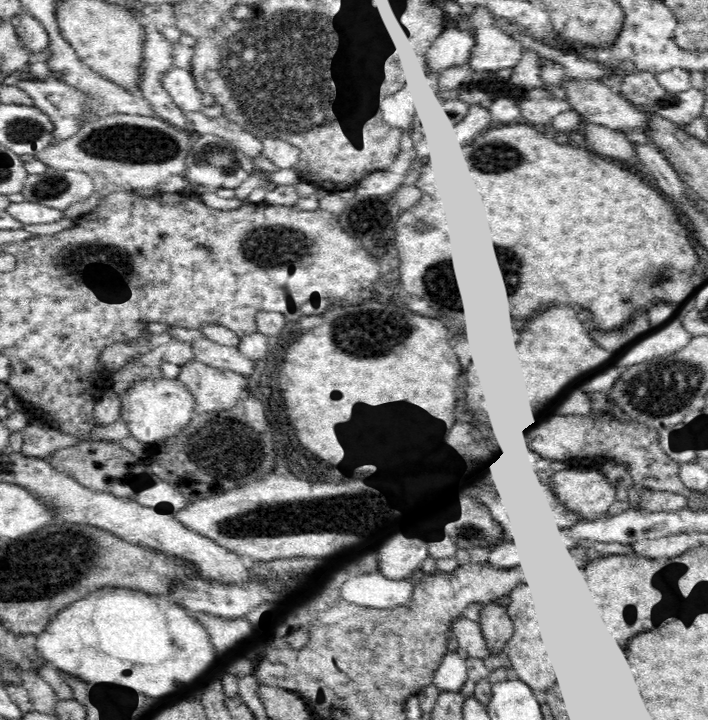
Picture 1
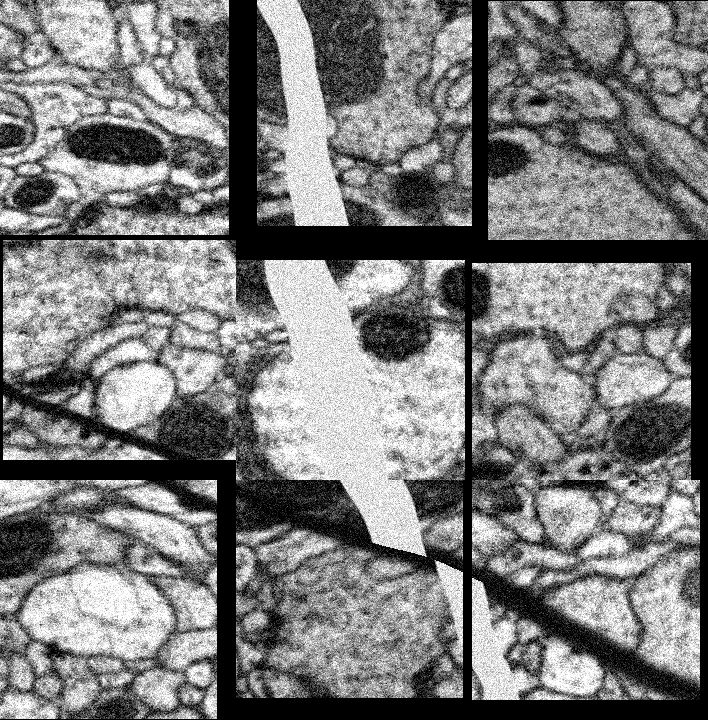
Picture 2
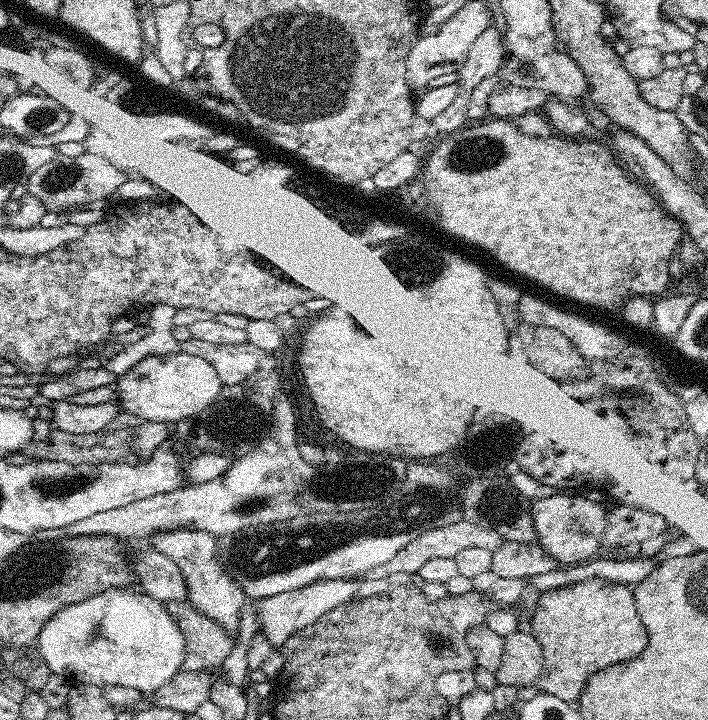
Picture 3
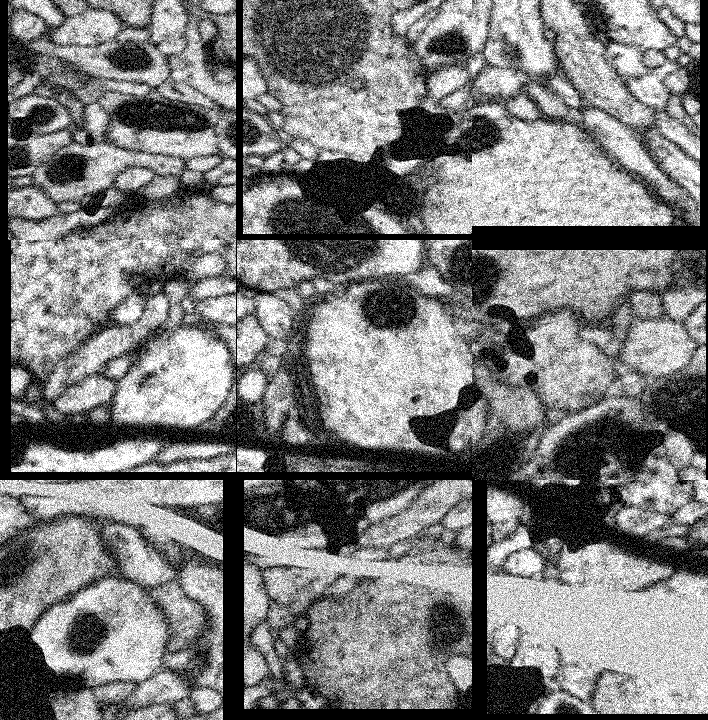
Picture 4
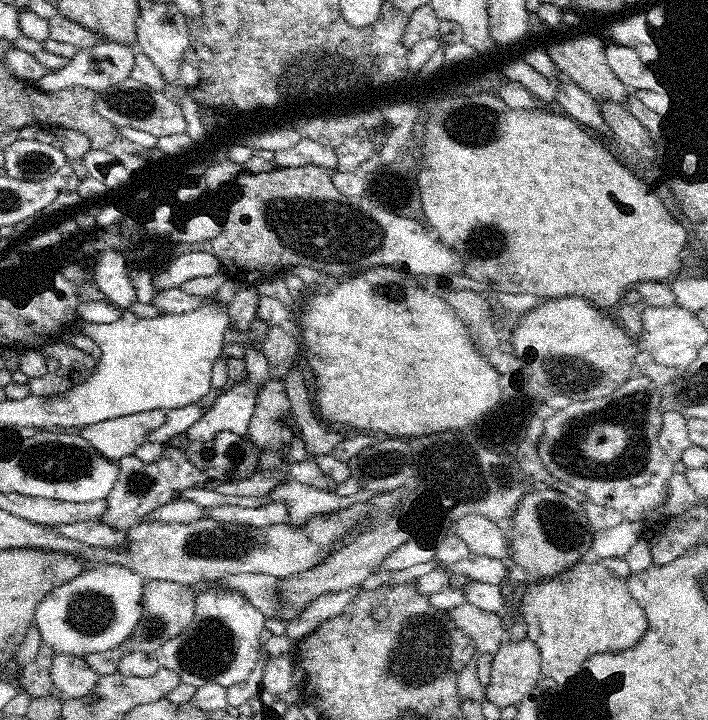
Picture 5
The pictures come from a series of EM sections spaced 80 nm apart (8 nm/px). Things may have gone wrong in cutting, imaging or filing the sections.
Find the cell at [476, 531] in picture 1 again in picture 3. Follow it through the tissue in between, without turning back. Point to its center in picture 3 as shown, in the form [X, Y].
[447, 542]

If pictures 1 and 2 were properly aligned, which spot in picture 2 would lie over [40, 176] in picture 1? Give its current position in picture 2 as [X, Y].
[27, 179]

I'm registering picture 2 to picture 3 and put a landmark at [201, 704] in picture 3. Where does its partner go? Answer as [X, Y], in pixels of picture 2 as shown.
[187, 668]

